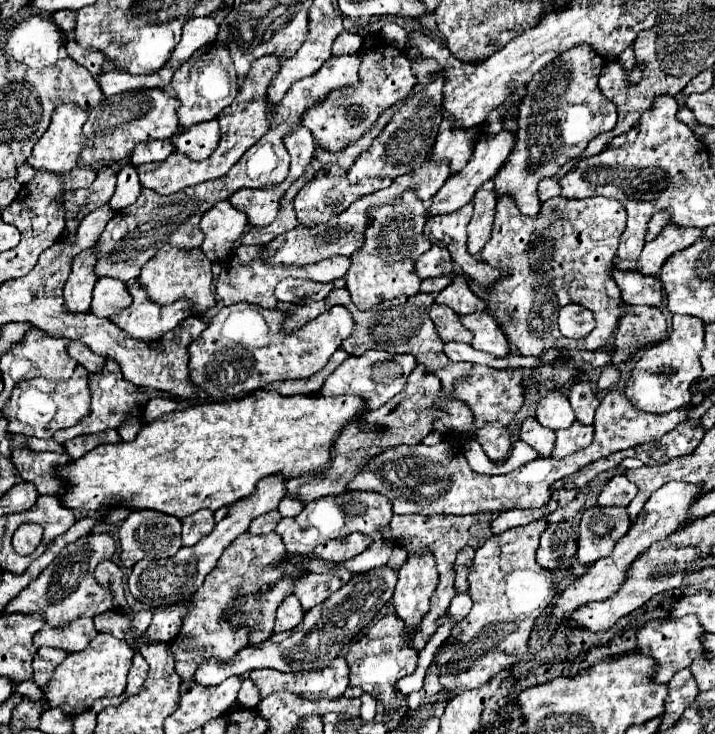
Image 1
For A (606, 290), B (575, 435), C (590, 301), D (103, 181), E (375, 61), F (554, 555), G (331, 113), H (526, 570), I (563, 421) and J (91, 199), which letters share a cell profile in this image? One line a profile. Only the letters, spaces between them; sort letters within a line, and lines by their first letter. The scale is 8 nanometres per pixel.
A C
B
D J
E G
F
H
I

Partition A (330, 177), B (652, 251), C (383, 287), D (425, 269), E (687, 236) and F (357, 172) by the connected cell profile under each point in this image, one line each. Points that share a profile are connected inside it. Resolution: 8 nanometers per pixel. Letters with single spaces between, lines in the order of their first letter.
A
B E
C
D
F

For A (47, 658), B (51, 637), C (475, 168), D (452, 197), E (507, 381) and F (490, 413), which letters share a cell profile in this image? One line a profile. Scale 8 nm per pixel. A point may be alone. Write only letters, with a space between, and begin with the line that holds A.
A
B
C D
E F

